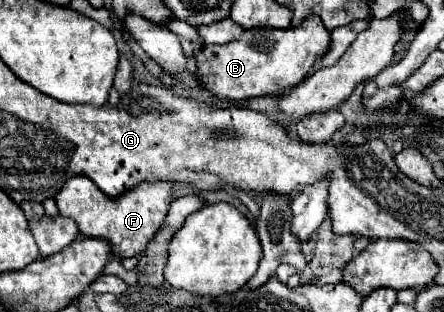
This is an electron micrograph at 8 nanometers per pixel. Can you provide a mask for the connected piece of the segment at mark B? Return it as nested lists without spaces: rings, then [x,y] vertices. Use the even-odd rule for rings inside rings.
[[[307,16],[295,28],[251,28],[239,40],[221,46],[201,46],[195,52],[197,80],[221,100],[249,100],[257,96],[279,96],[305,80],[313,62],[327,52],[331,44],[329,30],[321,18]]]

